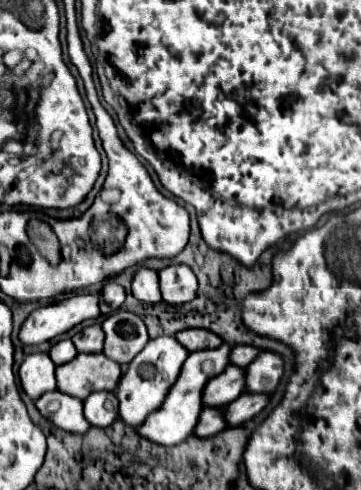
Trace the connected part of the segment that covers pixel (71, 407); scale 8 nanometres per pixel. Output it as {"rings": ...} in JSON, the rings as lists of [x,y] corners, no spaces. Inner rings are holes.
{"rings":[[[46,392],[44,396],[40,396],[34,406],[38,408],[40,414],[44,414],[46,418],[52,420],[52,424],[56,424],[56,428],[64,430],[64,432],[70,432],[70,434],[86,434],[90,424],[84,420],[84,412],[82,412],[82,400],[78,398],[72,398],[72,396],[66,396],[62,392]],[[50,402],[58,402],[60,408],[58,412],[50,414],[46,410],[46,406]]]}

